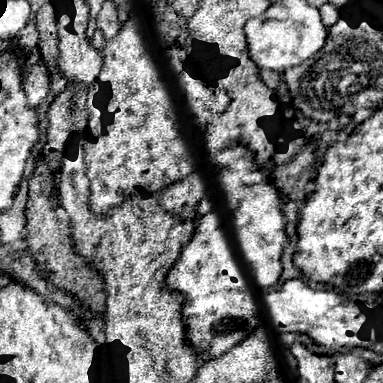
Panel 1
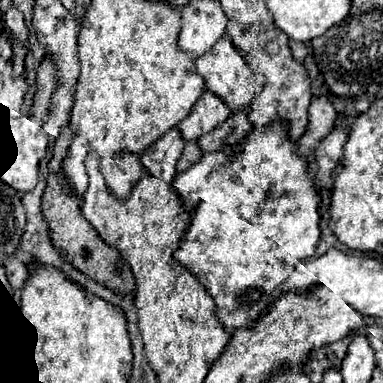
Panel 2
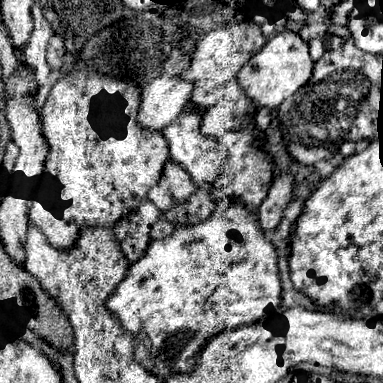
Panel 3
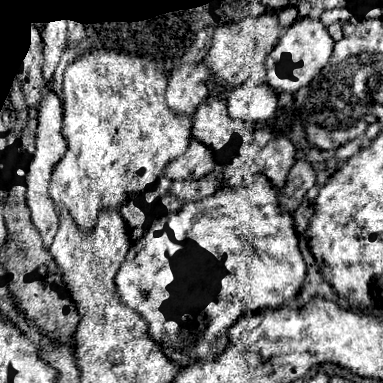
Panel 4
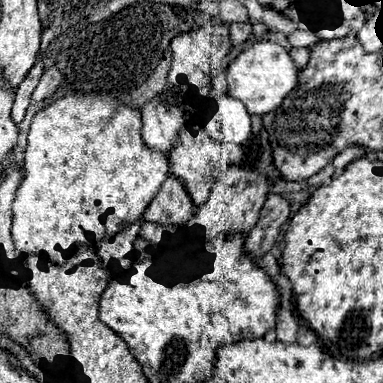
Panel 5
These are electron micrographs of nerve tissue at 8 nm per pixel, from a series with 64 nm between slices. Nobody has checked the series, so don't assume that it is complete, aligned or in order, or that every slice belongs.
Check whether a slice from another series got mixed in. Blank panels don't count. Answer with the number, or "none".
none

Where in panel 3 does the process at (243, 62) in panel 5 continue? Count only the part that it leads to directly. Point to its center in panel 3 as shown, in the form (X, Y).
(286, 62)

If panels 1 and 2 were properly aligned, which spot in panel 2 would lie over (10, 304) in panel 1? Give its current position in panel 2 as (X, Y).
(42, 277)

